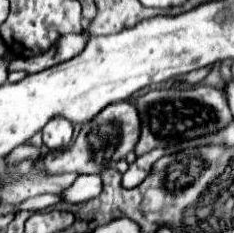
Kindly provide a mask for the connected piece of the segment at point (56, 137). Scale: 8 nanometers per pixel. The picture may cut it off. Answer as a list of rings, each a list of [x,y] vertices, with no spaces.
[[[52,118],[42,130],[44,144],[48,146],[48,150],[62,150],[70,144],[72,132],[74,132],[74,126],[68,120]]]

